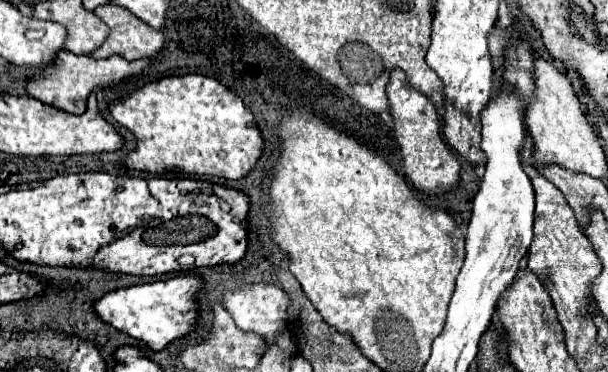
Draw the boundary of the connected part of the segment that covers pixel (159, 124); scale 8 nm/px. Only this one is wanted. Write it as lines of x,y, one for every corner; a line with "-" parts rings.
168,76
144,84
108,108
114,120
136,136
136,148
122,160
122,166
130,170
164,176
170,168
184,174
238,180
254,168
262,154
262,138
252,112
232,90
208,76

